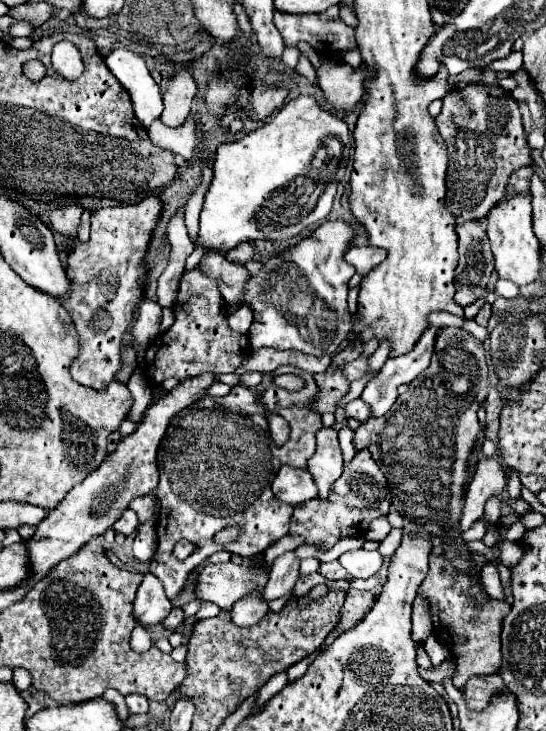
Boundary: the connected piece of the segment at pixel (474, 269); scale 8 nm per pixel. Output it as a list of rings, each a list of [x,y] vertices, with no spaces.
[[[480,221],[458,223],[456,233],[460,253],[460,261],[456,267],[456,303],[466,307],[484,297],[488,279],[494,271],[494,259],[488,235]]]

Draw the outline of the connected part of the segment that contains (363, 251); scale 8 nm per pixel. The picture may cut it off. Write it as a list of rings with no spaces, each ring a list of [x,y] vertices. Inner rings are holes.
[[[350,247],[346,253],[346,261],[356,267],[356,275],[350,279],[350,287],[356,287],[364,275],[368,275],[374,267],[378,267],[386,259],[386,251],[380,247]]]

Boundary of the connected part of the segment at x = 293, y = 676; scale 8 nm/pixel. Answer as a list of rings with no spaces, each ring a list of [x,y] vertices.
[[[302,659],[300,663],[292,665],[292,667],[286,671],[286,675],[288,675],[288,681],[296,681],[296,679],[300,679],[300,677],[306,673],[306,667],[308,667],[308,663],[310,663],[310,659]]]

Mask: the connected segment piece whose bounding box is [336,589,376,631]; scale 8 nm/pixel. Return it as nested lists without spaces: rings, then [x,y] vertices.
[[[350,589],[348,595],[346,595],[346,601],[344,601],[344,607],[342,607],[342,613],[340,613],[340,623],[338,623],[338,631],[348,631],[352,629],[370,609],[372,609],[372,603],[376,599],[372,597],[370,591],[358,591],[358,589]]]

